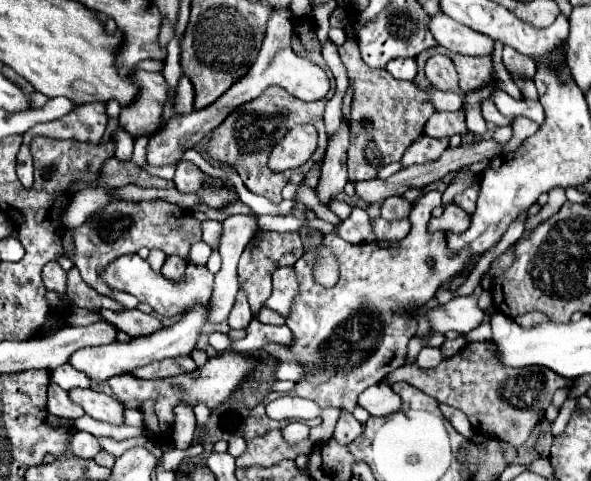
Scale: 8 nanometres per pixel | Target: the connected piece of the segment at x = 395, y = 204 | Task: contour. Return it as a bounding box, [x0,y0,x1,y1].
[380,196,412,220]

